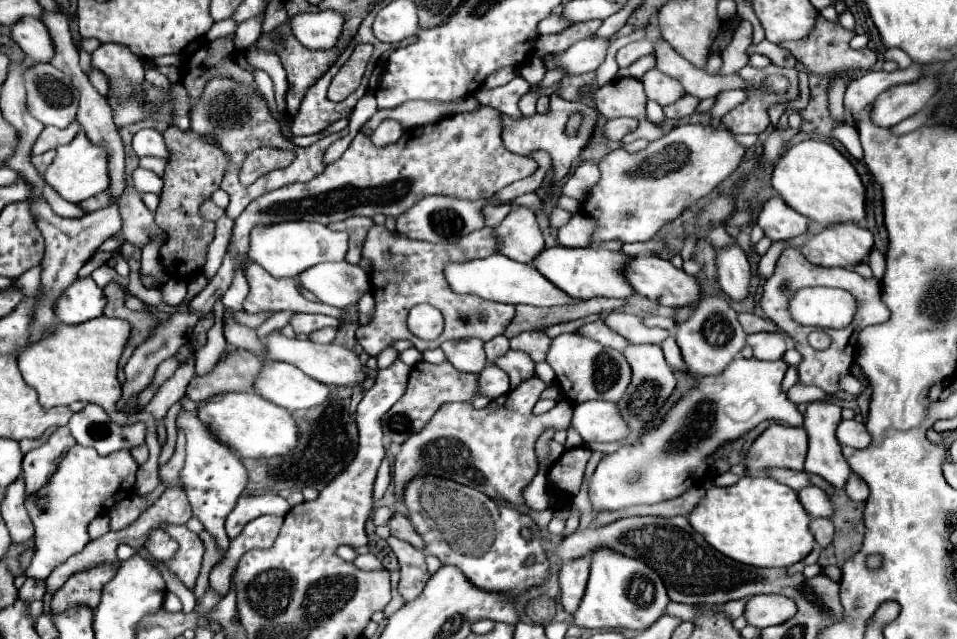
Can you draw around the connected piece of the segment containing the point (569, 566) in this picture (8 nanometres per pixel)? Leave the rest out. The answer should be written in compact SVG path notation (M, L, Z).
M582 556L570 562L564 562L558 570L560 580L560 602L568 614L574 614L582 594L586 592L586 582L590 574L590 558Z

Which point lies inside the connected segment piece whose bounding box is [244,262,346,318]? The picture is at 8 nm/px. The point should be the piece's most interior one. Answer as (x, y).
(267, 294)

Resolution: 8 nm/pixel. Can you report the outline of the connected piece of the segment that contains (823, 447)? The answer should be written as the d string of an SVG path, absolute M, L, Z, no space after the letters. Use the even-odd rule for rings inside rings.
M810 402L804 412L804 430L808 434L808 454L806 454L806 472L808 474L818 474L826 478L830 484L844 488L848 476L850 476L850 466L844 460L840 452L840 444L836 440L836 426L840 424L840 412L842 408L836 404L828 402Z

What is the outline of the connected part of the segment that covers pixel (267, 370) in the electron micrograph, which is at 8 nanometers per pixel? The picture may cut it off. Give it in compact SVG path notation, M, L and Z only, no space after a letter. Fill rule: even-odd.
M264 362L254 390L270 402L294 412L324 404L330 398L330 386L306 376L286 362Z

